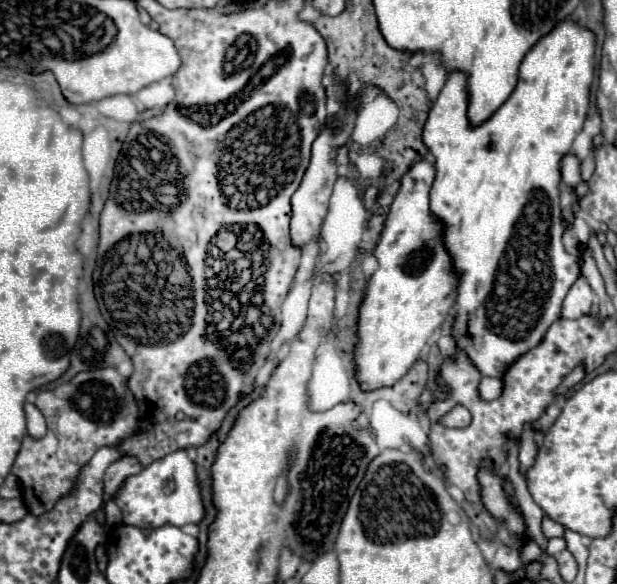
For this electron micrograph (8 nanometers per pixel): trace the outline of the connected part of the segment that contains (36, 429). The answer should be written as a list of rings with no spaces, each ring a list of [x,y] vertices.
[[[25,404],[25,416],[27,416],[27,432],[33,436],[33,438],[41,438],[47,430],[45,426],[45,418],[43,414],[37,410],[35,404]]]

